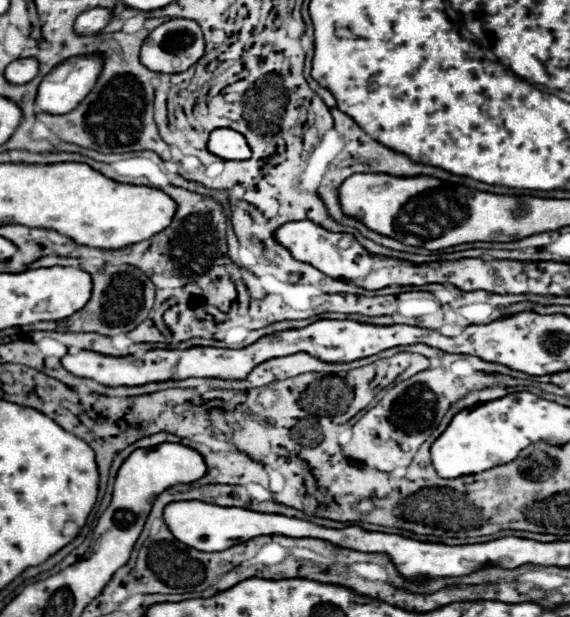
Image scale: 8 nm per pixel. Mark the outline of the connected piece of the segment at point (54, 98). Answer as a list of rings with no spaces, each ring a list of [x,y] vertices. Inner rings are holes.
[[[76,56],[58,64],[38,86],[36,104],[48,114],[72,112],[94,88],[100,74],[100,56]]]

